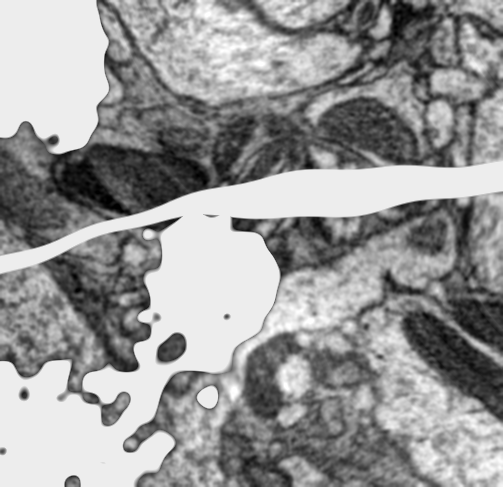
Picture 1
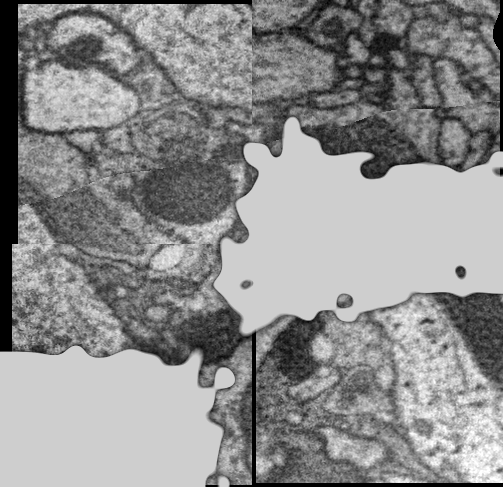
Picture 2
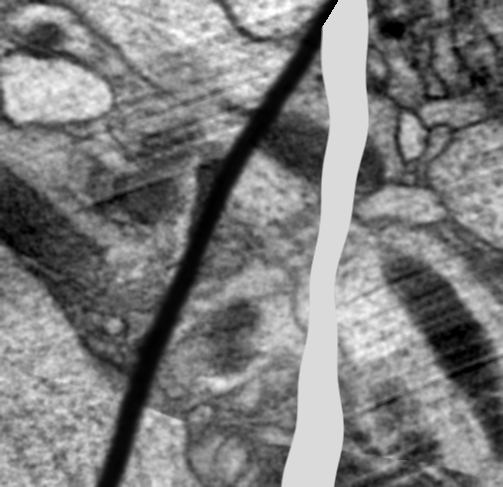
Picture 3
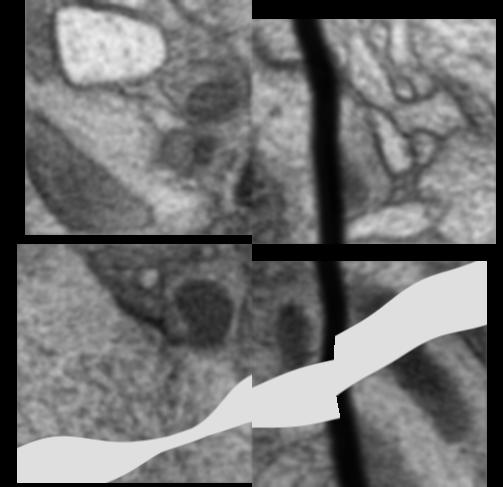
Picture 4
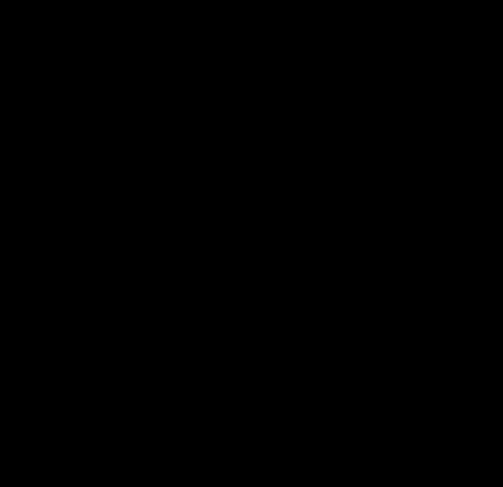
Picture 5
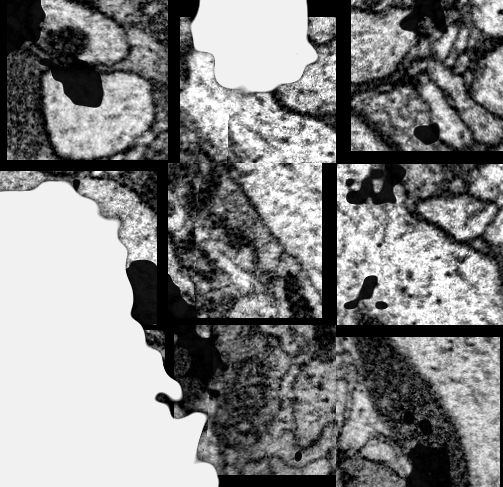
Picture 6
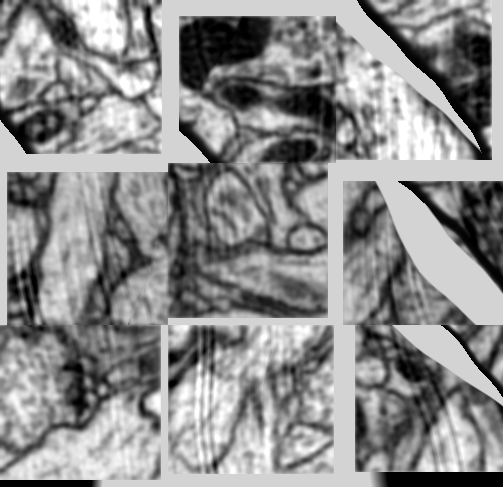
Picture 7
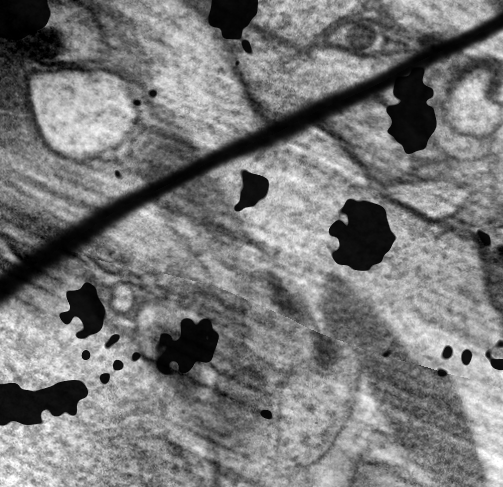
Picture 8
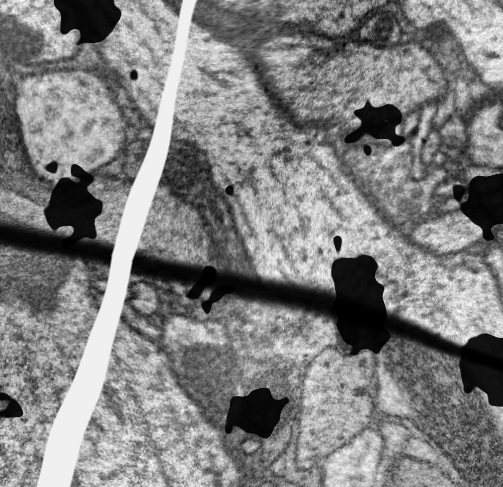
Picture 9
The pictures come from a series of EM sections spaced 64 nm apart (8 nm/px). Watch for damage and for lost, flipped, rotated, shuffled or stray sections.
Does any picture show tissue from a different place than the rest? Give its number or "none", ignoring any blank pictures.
7

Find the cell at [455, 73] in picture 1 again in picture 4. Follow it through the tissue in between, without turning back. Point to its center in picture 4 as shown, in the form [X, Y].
[435, 117]

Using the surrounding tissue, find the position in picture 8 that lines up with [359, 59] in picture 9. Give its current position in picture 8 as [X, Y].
[332, 67]

